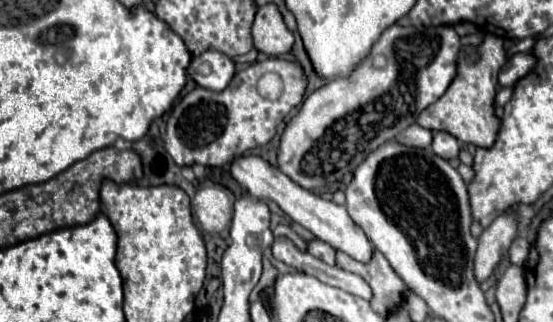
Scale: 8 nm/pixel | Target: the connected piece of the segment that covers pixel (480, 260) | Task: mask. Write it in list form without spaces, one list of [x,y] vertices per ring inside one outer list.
[[[507,213],[497,217],[487,229],[483,229],[483,233],[479,235],[479,247],[475,253],[475,279],[477,279],[477,283],[483,283],[493,275],[501,257],[511,247],[515,233],[517,233],[515,217],[511,217]]]

